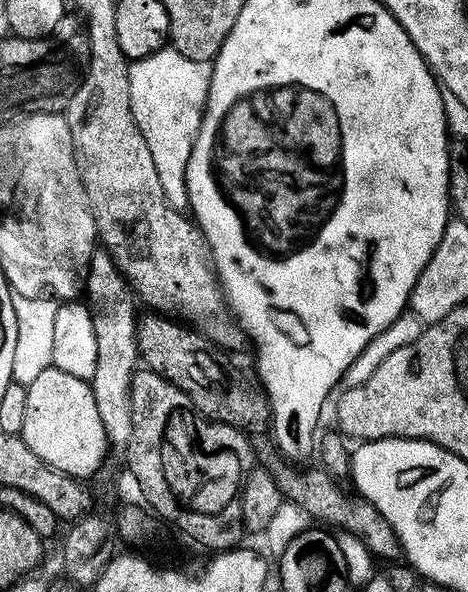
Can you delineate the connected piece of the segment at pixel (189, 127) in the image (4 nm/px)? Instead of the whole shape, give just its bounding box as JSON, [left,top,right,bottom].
[128,46,212,209]

